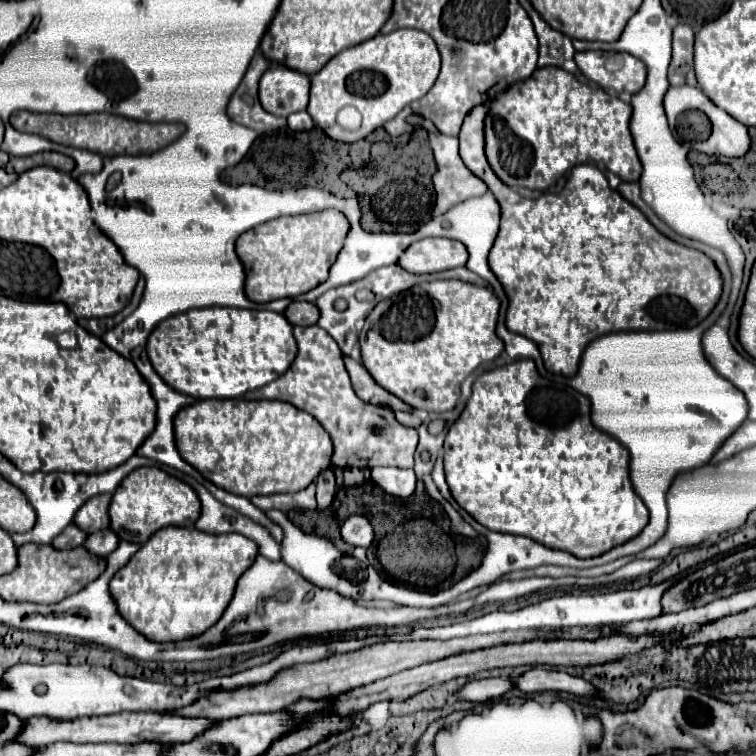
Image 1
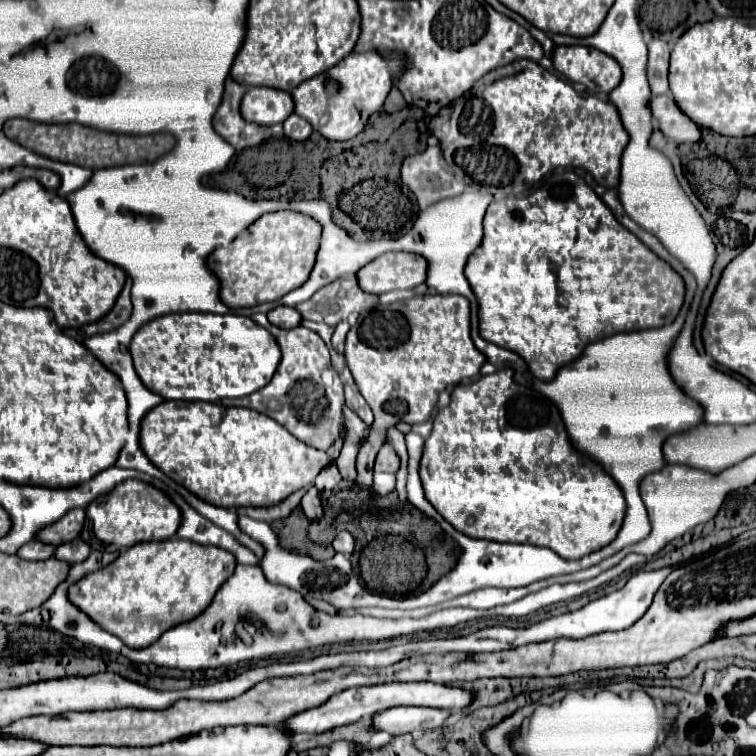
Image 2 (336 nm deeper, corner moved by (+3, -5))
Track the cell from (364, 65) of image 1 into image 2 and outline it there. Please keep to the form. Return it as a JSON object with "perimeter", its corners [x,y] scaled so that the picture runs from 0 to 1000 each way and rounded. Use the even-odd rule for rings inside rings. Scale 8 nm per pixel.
{"perimeter":[[[483,67],[464,70],[435,94],[411,102],[385,120],[390,134],[390,149],[411,163],[433,187],[462,187],[480,176],[488,165],[488,155],[507,144],[507,136],[522,115],[525,104],[538,91],[538,75],[522,67]]]}

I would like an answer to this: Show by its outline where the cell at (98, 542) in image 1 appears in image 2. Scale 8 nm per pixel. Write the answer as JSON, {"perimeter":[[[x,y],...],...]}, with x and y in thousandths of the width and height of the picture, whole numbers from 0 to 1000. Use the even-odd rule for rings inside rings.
{"perimeter":[[[97,713],[86,721],[78,721],[73,737],[83,739],[83,742],[91,742],[91,745],[107,745],[118,737],[118,731],[120,731],[120,726],[110,713]]]}

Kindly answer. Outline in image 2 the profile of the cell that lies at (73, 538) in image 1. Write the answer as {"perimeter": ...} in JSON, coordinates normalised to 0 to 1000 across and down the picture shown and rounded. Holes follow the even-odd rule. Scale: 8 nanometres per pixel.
{"perimeter":[[[44,713],[38,716],[38,721],[30,721],[28,729],[22,734],[38,739],[38,742],[54,742],[54,739],[65,739],[65,737],[73,737],[73,721],[65,721],[65,718],[57,718],[52,713]]]}

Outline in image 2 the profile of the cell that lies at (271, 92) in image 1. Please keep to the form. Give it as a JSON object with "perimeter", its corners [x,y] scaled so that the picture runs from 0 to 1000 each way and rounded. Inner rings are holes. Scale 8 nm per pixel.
{"perimeter":[[[329,115],[319,134],[319,152],[340,165],[374,163],[388,149],[388,128],[358,115]]]}

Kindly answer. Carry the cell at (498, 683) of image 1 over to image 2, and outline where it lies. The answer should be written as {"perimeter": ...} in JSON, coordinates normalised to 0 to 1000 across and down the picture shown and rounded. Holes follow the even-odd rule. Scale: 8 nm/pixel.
{"perimeter":[[[520,935],[496,948],[496,964],[515,967],[517,972],[546,970],[552,964],[581,964],[594,946],[594,938]]]}

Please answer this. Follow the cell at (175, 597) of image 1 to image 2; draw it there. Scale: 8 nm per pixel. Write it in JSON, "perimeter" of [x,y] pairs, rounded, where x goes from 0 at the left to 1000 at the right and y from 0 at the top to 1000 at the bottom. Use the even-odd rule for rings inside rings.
{"perimeter":[[[247,713],[181,718],[147,747],[91,776],[91,795],[168,856],[189,858],[226,829],[269,811],[311,750],[311,734],[284,721],[263,721]]]}

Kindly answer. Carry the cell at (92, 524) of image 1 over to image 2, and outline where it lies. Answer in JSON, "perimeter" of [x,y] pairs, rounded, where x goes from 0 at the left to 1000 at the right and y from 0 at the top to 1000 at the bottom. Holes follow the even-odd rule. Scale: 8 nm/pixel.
{"perimeter":[[[94,673],[91,679],[86,679],[86,684],[81,684],[81,689],[75,689],[75,694],[65,694],[65,700],[54,700],[54,705],[49,705],[49,713],[67,721],[97,716],[99,710],[104,710],[110,700],[110,689],[112,689],[112,676]]]}

